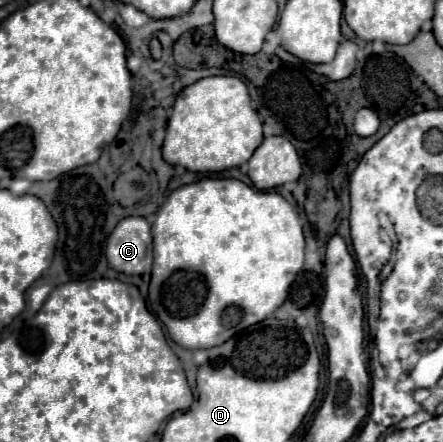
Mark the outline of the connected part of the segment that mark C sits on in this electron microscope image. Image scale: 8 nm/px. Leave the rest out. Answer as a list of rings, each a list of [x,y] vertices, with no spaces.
[[[142,216],[120,220],[108,238],[106,258],[116,272],[148,274],[152,268],[152,234],[147,220]]]

